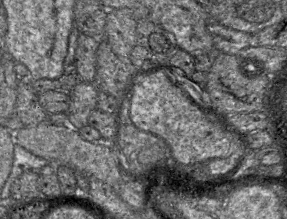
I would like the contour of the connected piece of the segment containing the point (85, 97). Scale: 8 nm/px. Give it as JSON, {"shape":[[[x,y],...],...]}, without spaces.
{"shape":[[[80,81],[69,93],[68,125],[79,130],[87,125],[90,113],[97,108],[99,90],[94,83]]]}

